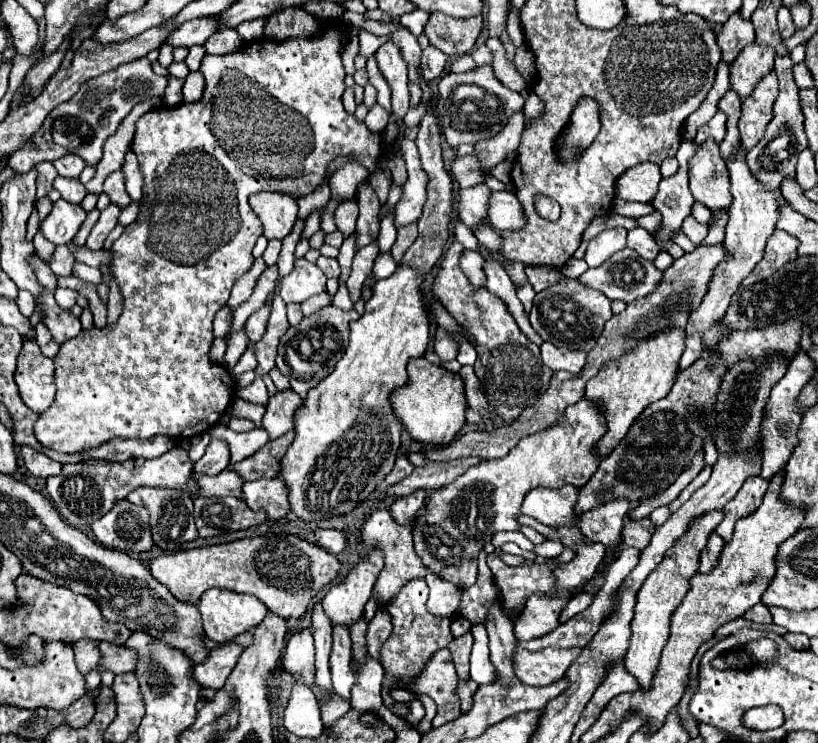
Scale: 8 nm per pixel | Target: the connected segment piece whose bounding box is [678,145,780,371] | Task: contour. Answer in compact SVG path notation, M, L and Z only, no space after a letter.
M740 145L740 155L736 155L736 159L726 159L726 167L730 171L730 183L732 183L730 191L732 191L732 197L734 197L734 201L732 201L732 205L728 209L730 221L726 225L726 239L724 239L724 247L728 251L728 259L718 265L702 305L696 311L692 311L692 315L688 319L686 341L684 341L686 349L684 349L682 359L678 363L680 371L688 369L704 353L704 341L702 341L704 337L702 337L702 333L712 329L712 325L718 323L724 317L724 313L728 309L728 303L730 303L730 297L736 293L736 289L739 289L742 279L746 275L750 275L750 271L762 259L766 241L774 233L776 219L780 215L780 211L778 211L780 209L780 203L778 203L780 201L780 191L766 191L764 183L760 183L752 175L752 171L748 171L746 151L744 151L742 145Z

